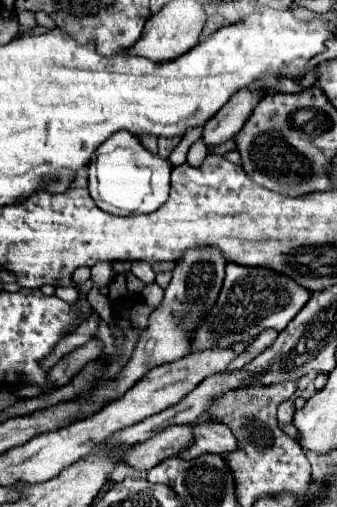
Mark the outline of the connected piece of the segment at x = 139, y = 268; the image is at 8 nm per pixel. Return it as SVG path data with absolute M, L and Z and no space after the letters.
M142 261L132 262L131 272L144 282L146 286L148 286L148 284L152 284L152 282L154 282L154 276L156 276L151 265Z

